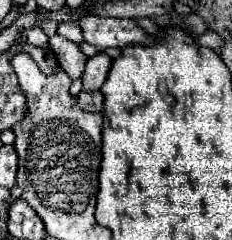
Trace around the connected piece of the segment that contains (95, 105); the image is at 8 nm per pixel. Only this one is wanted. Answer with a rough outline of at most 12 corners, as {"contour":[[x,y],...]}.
{"contour":[[80,91],[78,103],[84,111],[102,111],[102,91]]}

